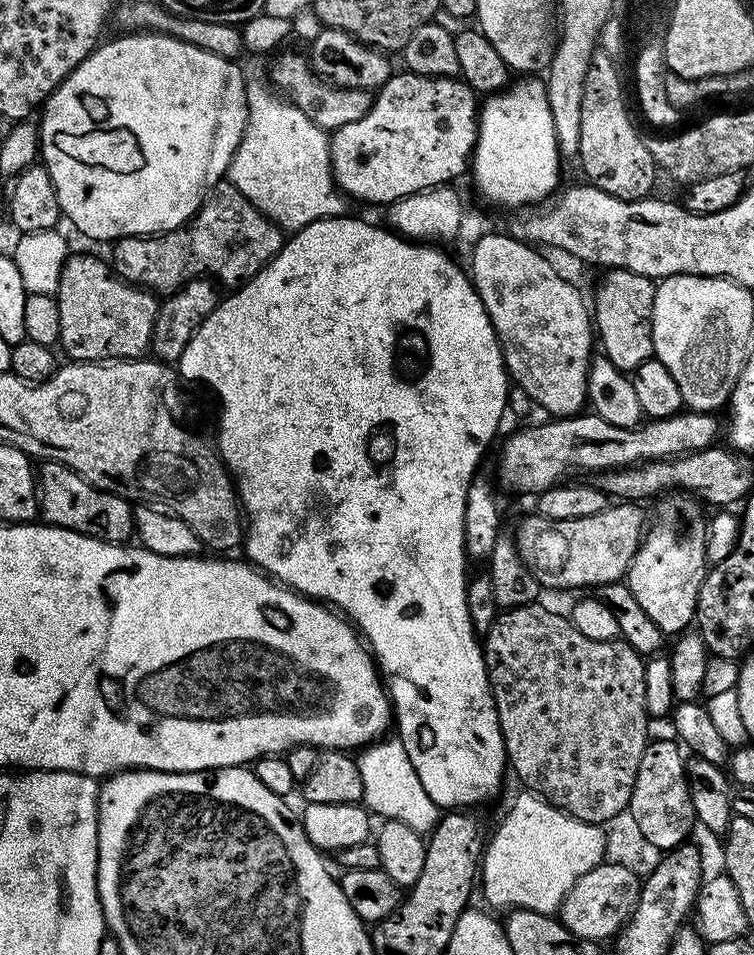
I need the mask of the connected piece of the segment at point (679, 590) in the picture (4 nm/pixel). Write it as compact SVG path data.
M687 492L665 494L655 504L656 517L653 520L651 517L643 533L640 548L628 568L626 583L634 598L638 598L638 606L650 614L665 634L680 634L693 623L698 590L710 567L706 558L708 520L701 501Z

